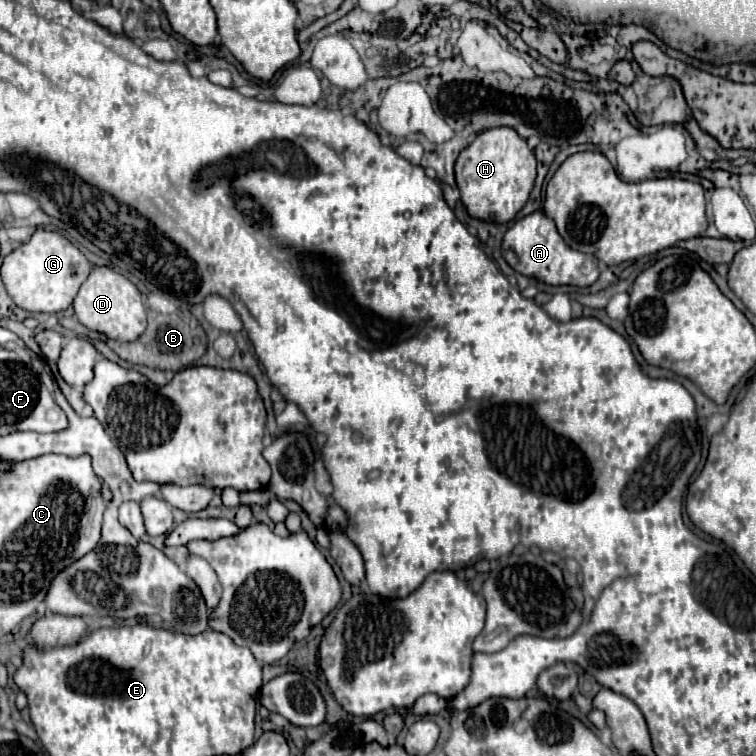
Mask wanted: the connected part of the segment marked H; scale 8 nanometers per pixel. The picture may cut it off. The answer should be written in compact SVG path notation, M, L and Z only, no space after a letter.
M491 128L477 134L455 162L457 188L469 216L497 224L511 222L529 200L537 176L535 168L533 150L513 128Z

